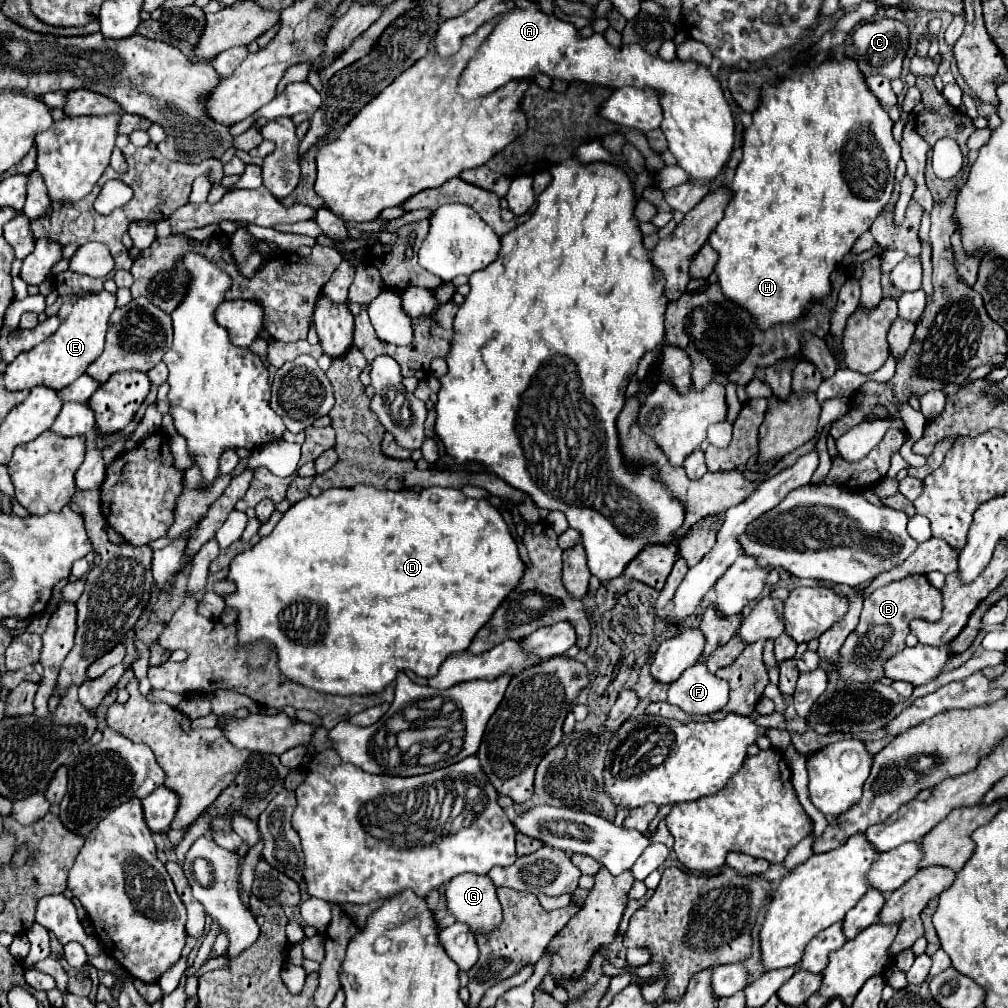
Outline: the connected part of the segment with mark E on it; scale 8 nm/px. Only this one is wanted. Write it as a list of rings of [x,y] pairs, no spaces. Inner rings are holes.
[[[102,290],[100,294],[78,296],[76,302],[62,304],[58,312],[60,328],[56,330],[56,334],[52,334],[32,350],[22,352],[14,362],[10,362],[4,372],[4,386],[8,390],[24,390],[24,388],[34,388],[44,384],[62,390],[68,384],[72,384],[76,378],[80,378],[86,372],[86,368],[104,350],[108,320],[114,308],[116,308],[116,294],[106,290]]]

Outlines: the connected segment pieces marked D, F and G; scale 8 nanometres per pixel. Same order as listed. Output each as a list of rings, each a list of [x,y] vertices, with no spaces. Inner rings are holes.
[[[358,484],[358,486],[354,486],[354,488],[330,488],[330,490],[322,492],[322,494],[316,496],[316,498],[314,498],[314,496],[308,496],[308,498],[296,502],[294,506],[290,506],[288,512],[282,516],[282,520],[276,524],[276,528],[274,528],[268,536],[260,538],[260,542],[254,544],[250,550],[244,550],[244,552],[240,552],[240,554],[234,556],[234,560],[232,560],[232,564],[230,564],[230,572],[228,572],[226,578],[228,578],[230,582],[234,582],[238,590],[232,592],[232,594],[226,594],[226,596],[224,596],[224,602],[226,602],[228,608],[234,608],[234,610],[238,612],[238,618],[236,618],[236,624],[238,624],[238,646],[242,648],[242,646],[246,646],[246,644],[252,644],[252,642],[258,642],[258,640],[266,638],[266,640],[276,648],[276,652],[278,652],[278,668],[280,668],[280,672],[282,672],[286,678],[290,678],[292,682],[302,684],[302,686],[306,686],[306,688],[310,688],[310,690],[316,690],[316,692],[338,694],[338,696],[376,694],[376,692],[382,692],[388,684],[394,682],[398,670],[412,670],[414,674],[424,676],[424,678],[436,676],[436,672],[438,672],[440,664],[446,660],[446,656],[450,656],[450,654],[454,654],[454,652],[460,652],[460,650],[466,650],[466,648],[470,646],[470,642],[472,642],[472,638],[476,636],[476,632],[486,624],[486,620],[490,620],[492,612],[500,606],[500,600],[504,600],[504,596],[508,596],[508,592],[516,586],[516,580],[520,580],[522,572],[524,572],[524,562],[522,562],[522,558],[520,558],[520,554],[518,554],[518,546],[516,546],[516,542],[514,542],[514,538],[512,538],[512,534],[510,534],[510,528],[508,528],[504,516],[502,516],[494,506],[490,506],[488,500],[474,500],[474,512],[472,512],[472,498],[466,498],[460,490],[454,490],[454,488],[440,488],[440,486],[434,486],[434,488],[424,488],[424,490],[420,490],[420,492],[416,492],[416,490],[392,492],[392,490],[380,490],[380,488],[374,488],[374,486]]]
[[[698,662],[670,684],[668,702],[688,714],[714,714],[728,702],[728,682],[710,674],[706,664]]]
[[[460,874],[446,888],[448,910],[474,934],[492,934],[502,922],[502,906],[488,876]]]

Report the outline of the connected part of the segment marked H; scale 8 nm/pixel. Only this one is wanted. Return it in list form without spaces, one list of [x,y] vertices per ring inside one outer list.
[[[844,58],[842,62],[834,62],[834,60],[822,62],[820,66],[796,64],[792,68],[790,76],[782,76],[780,84],[776,84],[776,86],[764,84],[762,102],[756,108],[756,112],[754,112],[752,126],[744,130],[744,156],[742,156],[742,162],[740,162],[740,166],[736,170],[736,176],[734,176],[732,184],[730,184],[730,188],[734,192],[734,198],[726,206],[726,212],[724,212],[724,218],[720,220],[720,224],[712,230],[712,236],[708,236],[708,244],[720,256],[718,262],[716,262],[714,272],[718,276],[722,294],[730,302],[744,308],[750,314],[750,318],[754,320],[754,324],[762,332],[766,332],[766,330],[770,330],[770,328],[774,328],[778,324],[792,324],[792,322],[804,318],[810,312],[812,302],[824,300],[824,298],[830,296],[830,292],[832,292],[830,274],[838,268],[838,264],[850,252],[850,248],[858,240],[858,236],[868,232],[870,224],[878,218],[884,204],[892,196],[896,162],[900,160],[900,146],[892,138],[892,120],[890,120],[888,112],[880,106],[876,96],[868,90],[866,82],[864,82],[864,76],[860,76],[860,70],[856,68],[856,62],[850,60],[850,58]]]

